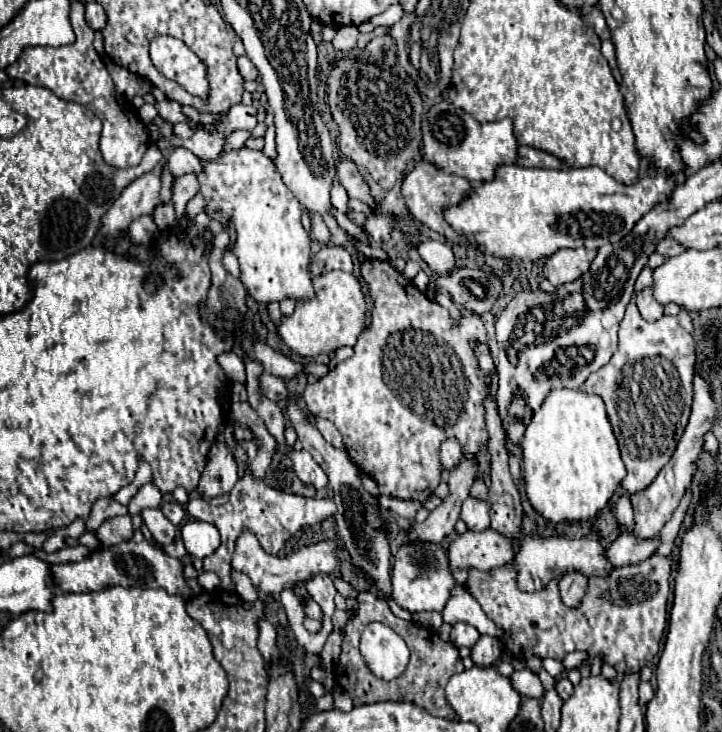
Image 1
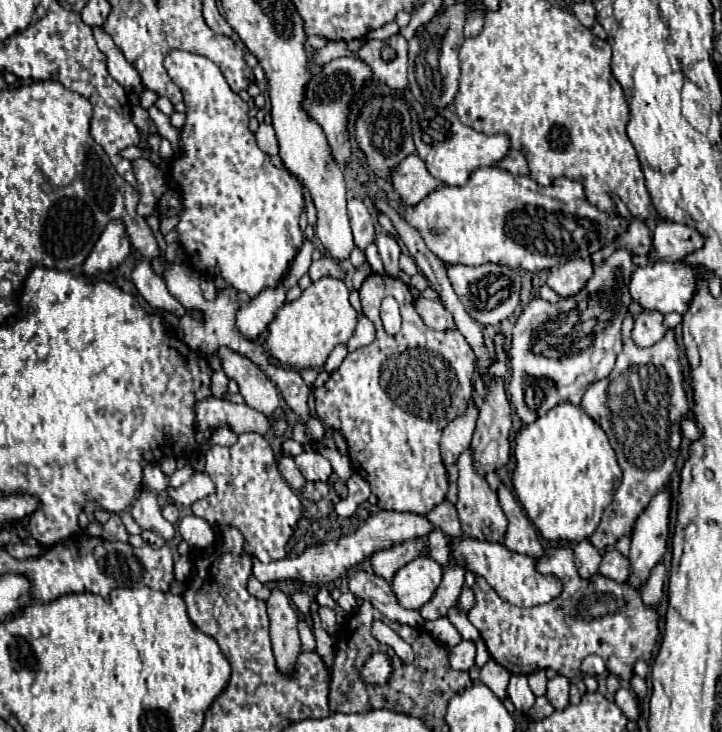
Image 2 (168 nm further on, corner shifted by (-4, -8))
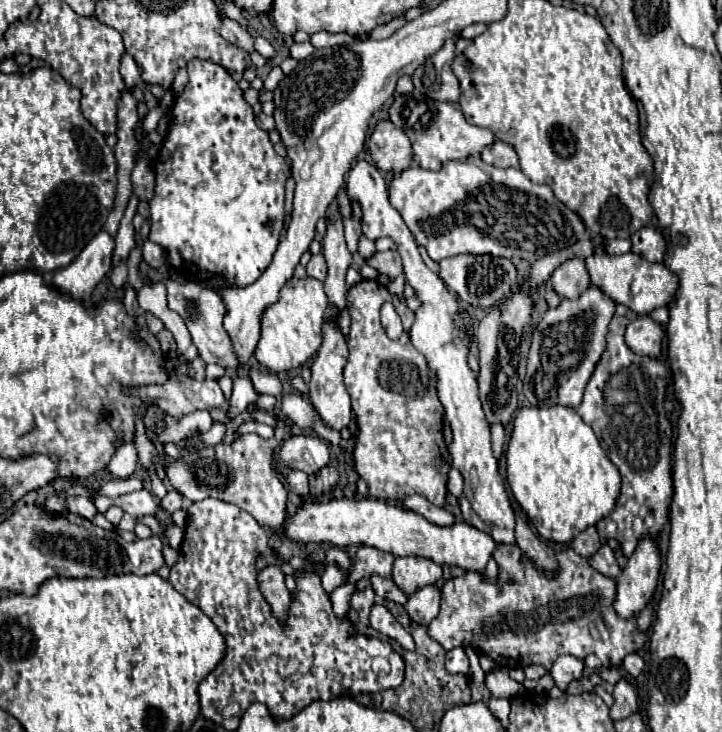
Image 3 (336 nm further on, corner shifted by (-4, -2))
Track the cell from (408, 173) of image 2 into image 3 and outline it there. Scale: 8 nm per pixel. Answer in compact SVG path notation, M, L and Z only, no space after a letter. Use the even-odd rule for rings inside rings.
M380 119L370 135L368 143L372 161L380 171L404 171L412 165L410 159L410 141L406 139L406 133L398 127L394 127L388 119Z

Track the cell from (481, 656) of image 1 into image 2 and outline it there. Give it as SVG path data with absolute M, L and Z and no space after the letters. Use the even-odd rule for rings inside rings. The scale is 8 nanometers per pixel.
M490 659L482 669L480 669L480 681L490 687L500 699L506 697L506 687L508 687L508 679L510 679L510 673L498 665L494 659Z

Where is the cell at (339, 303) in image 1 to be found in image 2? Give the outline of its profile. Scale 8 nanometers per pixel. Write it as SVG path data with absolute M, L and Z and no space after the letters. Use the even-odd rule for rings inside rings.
M322 277L320 281L312 283L300 299L286 303L278 309L274 321L270 323L270 335L266 345L274 359L286 363L290 367L312 367L322 369L328 355L336 345L346 345L348 339L354 335L358 313L350 305L350 291L344 281Z

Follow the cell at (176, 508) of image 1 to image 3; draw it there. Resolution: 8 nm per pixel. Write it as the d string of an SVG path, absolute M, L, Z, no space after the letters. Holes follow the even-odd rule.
M168 491L166 497L160 501L160 507L162 507L164 511L168 511L168 513L178 511L178 509L182 507L182 495L180 495L178 491Z

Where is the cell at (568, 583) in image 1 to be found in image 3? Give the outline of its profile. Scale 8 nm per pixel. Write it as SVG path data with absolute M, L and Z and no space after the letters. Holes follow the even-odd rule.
M588 527L586 531L582 531L580 535L576 535L574 537L574 541L572 541L572 549L574 551L578 551L578 555L582 555L582 557L590 557L590 555L594 555L598 549L600 549L600 535L598 535L598 531L596 531L596 527Z

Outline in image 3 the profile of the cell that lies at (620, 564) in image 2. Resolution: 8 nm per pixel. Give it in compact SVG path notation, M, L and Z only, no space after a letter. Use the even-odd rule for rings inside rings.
M602 545L588 561L602 575L608 575L608 577L618 577L620 575L618 563L614 559L614 551L610 549L610 545Z

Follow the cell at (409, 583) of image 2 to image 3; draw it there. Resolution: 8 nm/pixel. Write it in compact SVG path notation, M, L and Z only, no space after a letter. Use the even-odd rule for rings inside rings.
M396 557L392 567L392 579L406 595L410 595L418 587L438 583L442 579L442 567L424 557Z

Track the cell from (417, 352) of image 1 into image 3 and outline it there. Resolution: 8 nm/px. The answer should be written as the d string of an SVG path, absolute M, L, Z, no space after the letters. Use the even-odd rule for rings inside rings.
M362 279L348 291L348 303L350 303L350 357L344 367L344 385L350 393L352 407L356 411L358 421L358 435L356 435L356 447L354 447L354 463L358 475L368 483L370 495L382 501L404 501L410 495L422 495L430 503L444 507L446 505L446 479L450 471L450 453L442 437L442 405L438 403L438 395L434 391L434 375L430 375L430 369L426 367L426 359L414 351L414 345L410 343L408 333L404 333L400 339L392 341L384 333L380 325L380 307L384 303L392 303L402 319L404 329L410 329L410 323L414 323L414 313L404 305L402 299L392 297L386 287L378 281Z

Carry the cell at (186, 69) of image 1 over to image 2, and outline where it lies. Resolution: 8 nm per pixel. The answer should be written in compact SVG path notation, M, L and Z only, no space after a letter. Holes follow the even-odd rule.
M174 49L164 57L164 67L180 87L186 105L186 125L182 127L184 153L176 153L176 167L172 169L186 207L176 225L180 245L194 269L204 275L218 273L228 285L254 299L260 291L276 287L288 275L288 267L304 243L300 229L300 215L306 203L302 185L288 171L276 169L270 157L258 149L254 135L248 131L248 103L228 87L224 75L210 59Z

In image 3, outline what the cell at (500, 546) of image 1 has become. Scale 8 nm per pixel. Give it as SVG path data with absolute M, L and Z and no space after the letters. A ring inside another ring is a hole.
M434 585L422 587L408 595L404 609L408 609L408 617L418 625L428 625L440 611L440 589Z

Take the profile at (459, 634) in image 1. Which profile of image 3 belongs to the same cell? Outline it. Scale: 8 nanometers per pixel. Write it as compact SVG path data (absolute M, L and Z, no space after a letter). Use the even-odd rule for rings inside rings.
M462 647L450 649L446 653L446 671L450 675L468 675L468 655Z

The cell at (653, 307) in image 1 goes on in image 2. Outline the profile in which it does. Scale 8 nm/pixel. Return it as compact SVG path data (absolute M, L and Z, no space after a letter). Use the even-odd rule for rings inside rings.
M642 311L636 317L636 325L632 331L632 339L638 347L650 347L656 341L660 341L666 333L664 327L664 315L660 311Z

